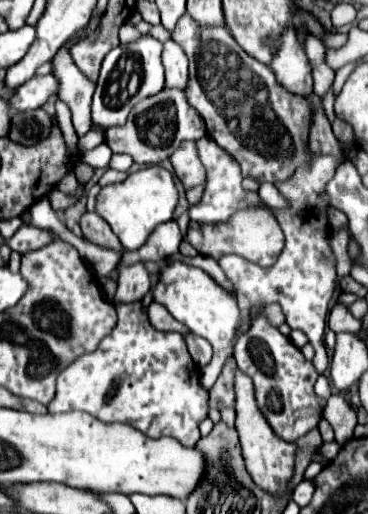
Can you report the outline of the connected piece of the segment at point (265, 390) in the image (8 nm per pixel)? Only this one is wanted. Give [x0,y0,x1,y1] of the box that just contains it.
[234,306,324,442]

